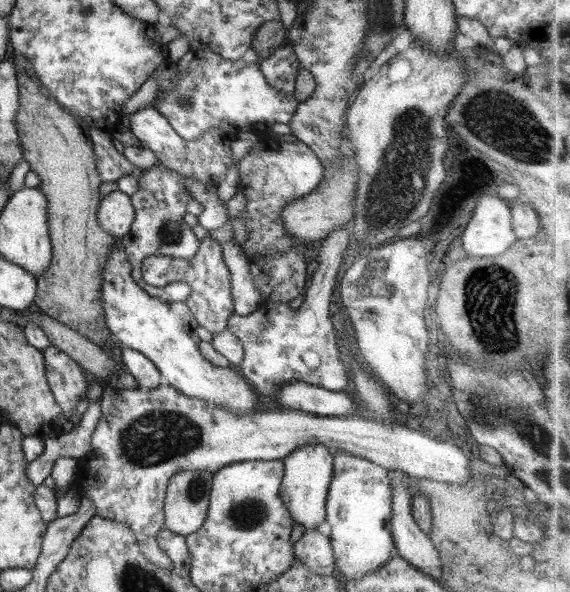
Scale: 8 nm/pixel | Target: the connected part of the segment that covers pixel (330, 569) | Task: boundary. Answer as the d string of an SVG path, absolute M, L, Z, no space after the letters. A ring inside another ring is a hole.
M317 529L306 531L294 547L295 559L316 574L332 574L336 570L331 539Z

